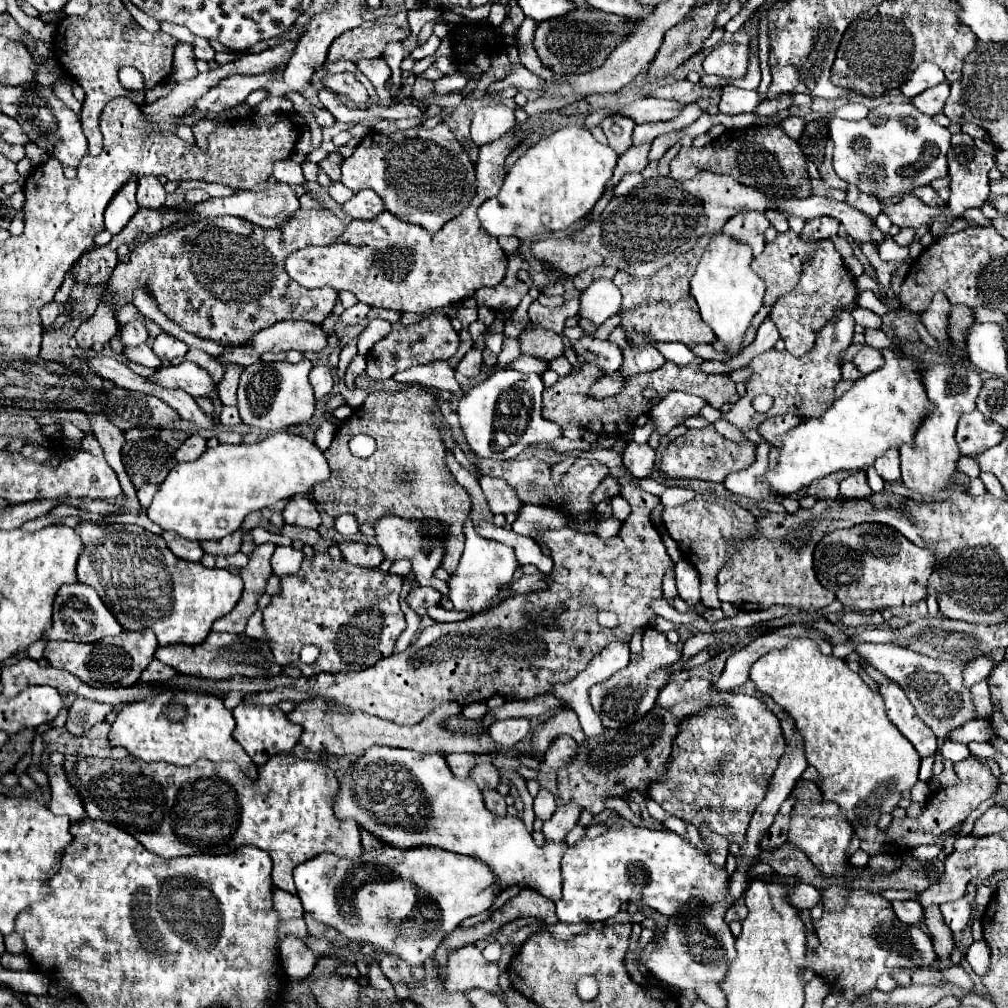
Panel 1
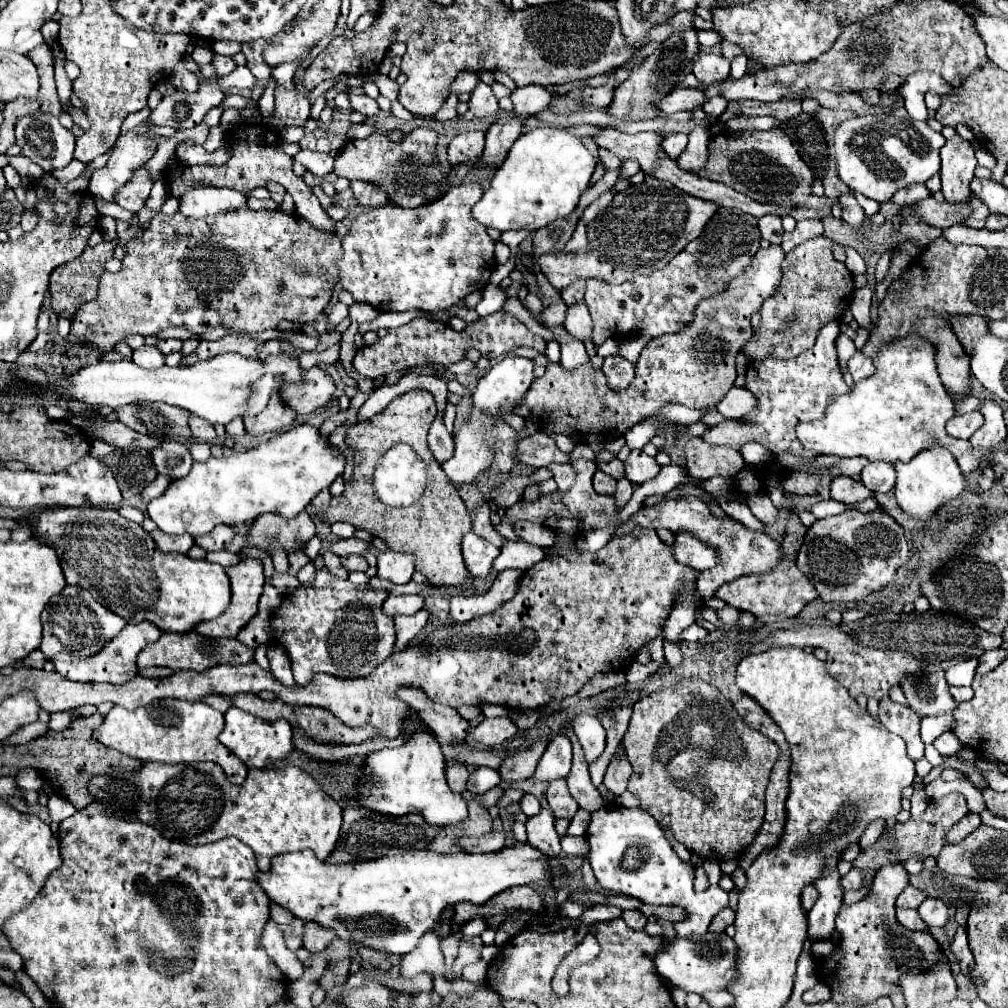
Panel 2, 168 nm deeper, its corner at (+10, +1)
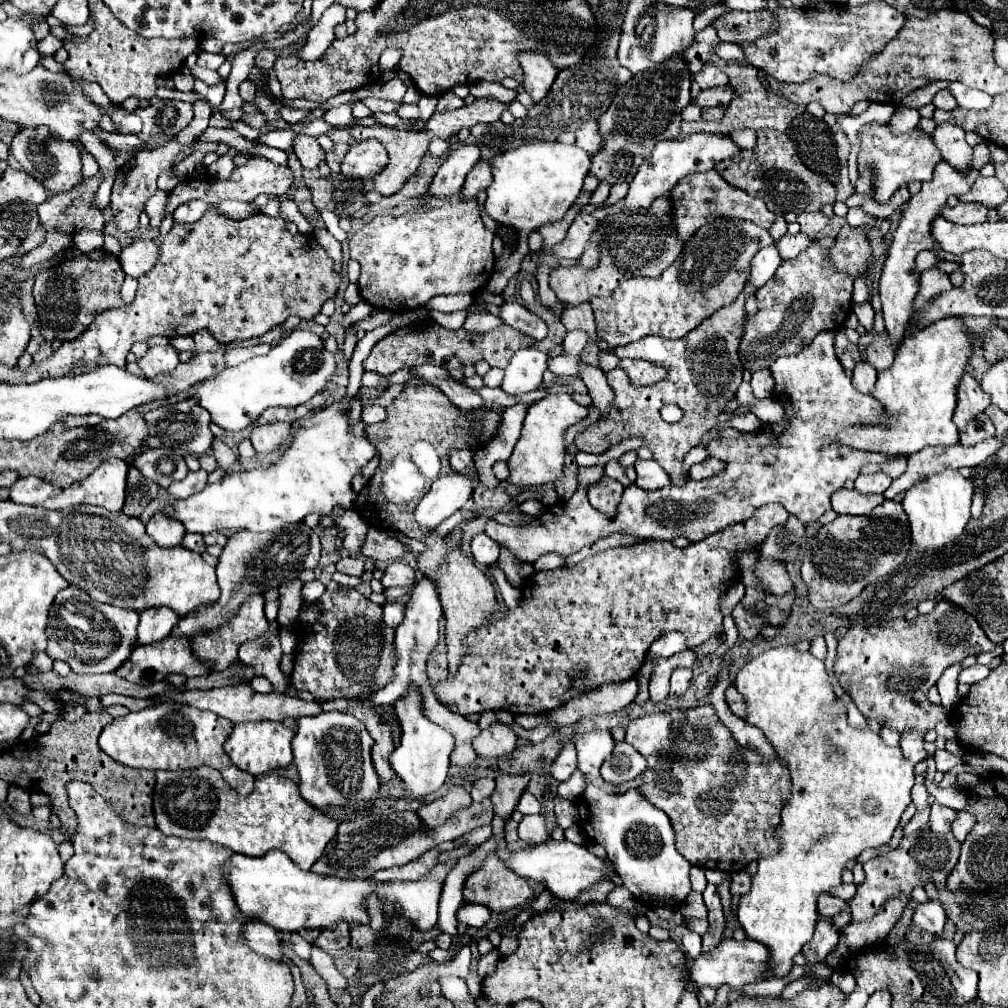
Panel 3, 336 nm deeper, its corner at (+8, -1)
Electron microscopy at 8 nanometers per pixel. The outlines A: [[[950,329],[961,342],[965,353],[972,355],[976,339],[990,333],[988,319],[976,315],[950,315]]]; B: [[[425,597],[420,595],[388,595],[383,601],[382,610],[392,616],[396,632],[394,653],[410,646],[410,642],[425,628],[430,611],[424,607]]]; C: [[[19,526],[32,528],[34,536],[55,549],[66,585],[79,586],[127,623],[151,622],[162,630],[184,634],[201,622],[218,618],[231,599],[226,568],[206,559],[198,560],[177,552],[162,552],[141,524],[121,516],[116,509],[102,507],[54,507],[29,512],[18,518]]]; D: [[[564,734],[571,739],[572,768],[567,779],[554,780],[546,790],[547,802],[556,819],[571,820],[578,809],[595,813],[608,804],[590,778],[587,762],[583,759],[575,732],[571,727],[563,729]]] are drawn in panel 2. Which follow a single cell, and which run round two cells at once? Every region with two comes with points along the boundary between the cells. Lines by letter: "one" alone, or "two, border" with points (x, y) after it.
A: one
B: two, border (424, 607), (411, 614), (397, 614), (393, 617)
C: one
D: two, border (566, 779), (568, 792), (578, 808)

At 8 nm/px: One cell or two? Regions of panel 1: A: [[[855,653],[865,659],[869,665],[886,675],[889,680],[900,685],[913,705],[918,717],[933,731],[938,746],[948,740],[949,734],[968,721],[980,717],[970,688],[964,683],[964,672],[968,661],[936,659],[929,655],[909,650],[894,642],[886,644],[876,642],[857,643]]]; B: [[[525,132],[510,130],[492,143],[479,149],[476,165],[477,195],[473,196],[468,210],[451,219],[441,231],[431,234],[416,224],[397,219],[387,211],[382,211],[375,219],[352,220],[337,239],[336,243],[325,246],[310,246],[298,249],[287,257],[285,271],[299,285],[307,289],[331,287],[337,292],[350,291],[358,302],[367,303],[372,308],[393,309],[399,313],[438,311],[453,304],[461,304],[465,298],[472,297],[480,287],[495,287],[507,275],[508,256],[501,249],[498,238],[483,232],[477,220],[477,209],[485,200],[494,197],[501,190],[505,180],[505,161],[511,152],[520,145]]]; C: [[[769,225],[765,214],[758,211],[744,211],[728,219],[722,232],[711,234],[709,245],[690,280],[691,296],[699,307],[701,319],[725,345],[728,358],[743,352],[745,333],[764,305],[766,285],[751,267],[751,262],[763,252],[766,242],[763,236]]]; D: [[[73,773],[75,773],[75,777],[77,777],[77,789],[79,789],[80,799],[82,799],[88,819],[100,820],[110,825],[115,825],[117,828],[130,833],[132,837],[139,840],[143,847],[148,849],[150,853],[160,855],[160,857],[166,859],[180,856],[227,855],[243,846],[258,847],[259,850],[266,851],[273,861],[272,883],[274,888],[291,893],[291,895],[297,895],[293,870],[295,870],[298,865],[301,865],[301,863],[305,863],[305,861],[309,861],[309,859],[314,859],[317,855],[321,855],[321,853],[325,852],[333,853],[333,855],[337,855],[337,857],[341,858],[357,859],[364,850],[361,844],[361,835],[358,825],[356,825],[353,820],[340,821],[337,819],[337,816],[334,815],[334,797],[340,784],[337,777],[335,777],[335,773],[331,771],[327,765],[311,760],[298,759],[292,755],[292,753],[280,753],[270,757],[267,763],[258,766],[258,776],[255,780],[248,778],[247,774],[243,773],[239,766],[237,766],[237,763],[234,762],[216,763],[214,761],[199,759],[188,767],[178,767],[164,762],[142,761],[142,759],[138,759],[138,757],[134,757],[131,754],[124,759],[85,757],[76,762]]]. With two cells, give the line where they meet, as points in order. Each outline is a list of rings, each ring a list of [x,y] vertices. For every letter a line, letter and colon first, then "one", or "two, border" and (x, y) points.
A: one
B: one
C: two, border (722, 232), (744, 241), (750, 247), (753, 256)
D: one

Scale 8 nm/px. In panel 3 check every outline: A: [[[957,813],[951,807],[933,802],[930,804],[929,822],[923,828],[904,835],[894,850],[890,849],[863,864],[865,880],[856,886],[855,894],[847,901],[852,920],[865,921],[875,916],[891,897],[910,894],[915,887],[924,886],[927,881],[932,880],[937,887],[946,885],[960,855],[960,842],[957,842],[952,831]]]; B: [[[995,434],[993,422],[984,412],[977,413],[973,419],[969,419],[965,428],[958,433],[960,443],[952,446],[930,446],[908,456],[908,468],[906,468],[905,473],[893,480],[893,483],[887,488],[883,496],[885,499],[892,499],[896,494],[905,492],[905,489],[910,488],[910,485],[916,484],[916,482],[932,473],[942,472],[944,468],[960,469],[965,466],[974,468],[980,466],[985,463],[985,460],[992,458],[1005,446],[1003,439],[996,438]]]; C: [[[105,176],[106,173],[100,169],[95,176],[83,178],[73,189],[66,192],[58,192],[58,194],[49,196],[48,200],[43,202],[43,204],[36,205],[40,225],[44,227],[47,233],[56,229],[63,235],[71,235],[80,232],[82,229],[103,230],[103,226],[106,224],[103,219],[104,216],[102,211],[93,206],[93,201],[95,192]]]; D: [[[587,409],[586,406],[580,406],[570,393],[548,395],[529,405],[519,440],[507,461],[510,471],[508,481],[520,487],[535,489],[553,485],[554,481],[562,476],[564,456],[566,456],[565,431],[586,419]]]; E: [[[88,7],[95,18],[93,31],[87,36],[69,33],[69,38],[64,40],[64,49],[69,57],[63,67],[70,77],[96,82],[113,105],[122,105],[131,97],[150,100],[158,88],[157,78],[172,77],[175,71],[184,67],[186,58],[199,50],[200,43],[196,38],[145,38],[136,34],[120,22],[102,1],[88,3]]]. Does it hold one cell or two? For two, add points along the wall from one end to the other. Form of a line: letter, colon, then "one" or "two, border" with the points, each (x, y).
A: one
B: two, border (994, 437), (990, 436), (969, 445), (959, 443)
C: one
D: one
E: one

